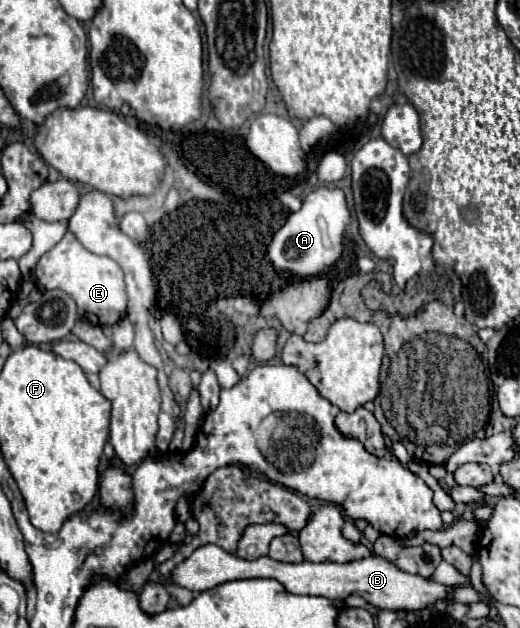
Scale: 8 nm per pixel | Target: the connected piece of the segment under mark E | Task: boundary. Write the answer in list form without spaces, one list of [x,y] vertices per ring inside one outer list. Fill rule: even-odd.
[[[67,232],[55,248],[51,248],[47,254],[39,258],[33,276],[37,288],[63,290],[65,294],[69,294],[79,306],[79,316],[97,326],[117,324],[125,316],[127,294],[123,278],[123,270],[115,260],[91,254],[71,232]]]

